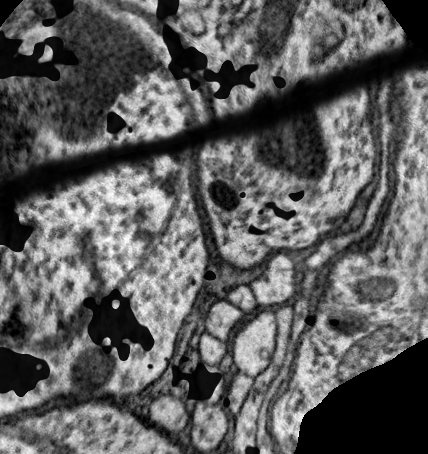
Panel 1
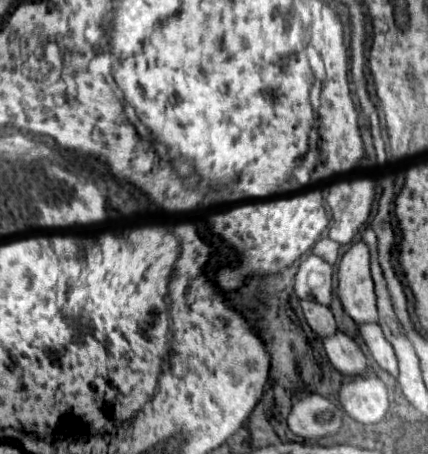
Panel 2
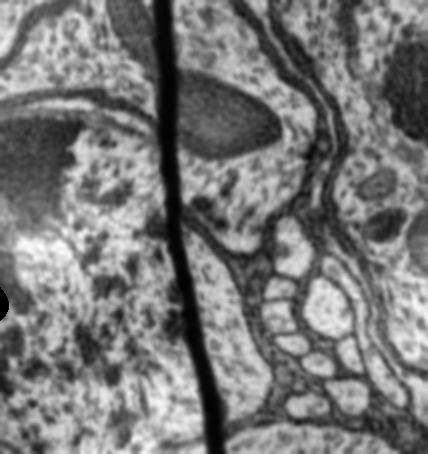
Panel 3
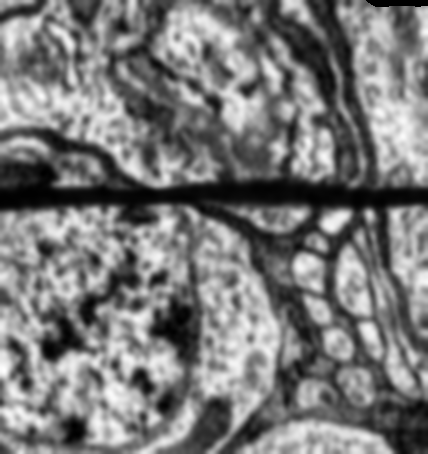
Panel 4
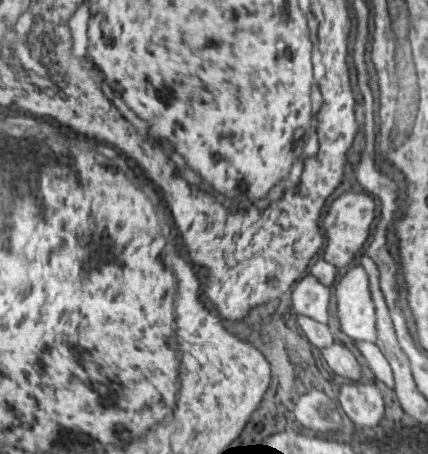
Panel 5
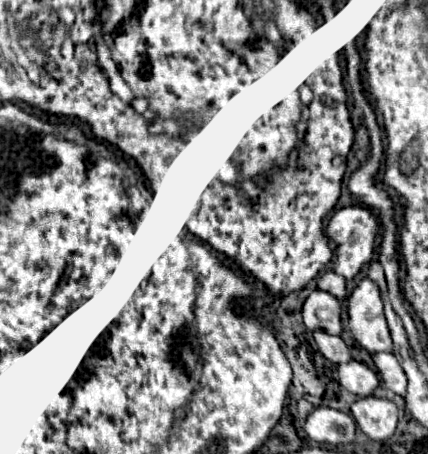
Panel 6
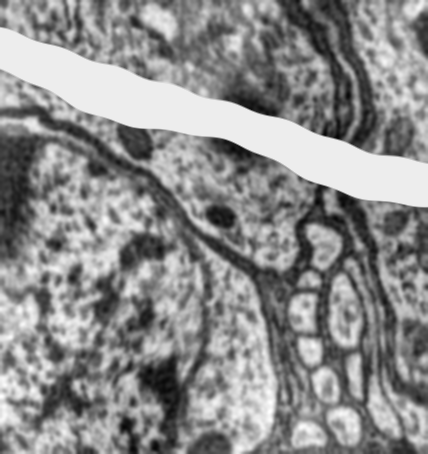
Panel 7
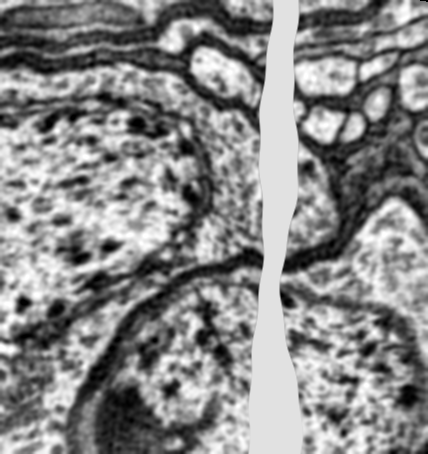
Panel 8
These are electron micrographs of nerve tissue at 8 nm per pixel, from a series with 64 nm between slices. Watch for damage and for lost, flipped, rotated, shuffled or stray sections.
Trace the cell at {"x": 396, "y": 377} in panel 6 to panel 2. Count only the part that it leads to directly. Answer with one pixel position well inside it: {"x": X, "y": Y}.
{"x": 383, "y": 354}

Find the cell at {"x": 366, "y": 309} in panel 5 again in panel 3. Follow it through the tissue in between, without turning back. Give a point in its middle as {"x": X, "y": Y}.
{"x": 324, "y": 308}

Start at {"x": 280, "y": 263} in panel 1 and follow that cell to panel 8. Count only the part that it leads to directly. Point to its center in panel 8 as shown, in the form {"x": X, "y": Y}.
{"x": 215, "y": 71}

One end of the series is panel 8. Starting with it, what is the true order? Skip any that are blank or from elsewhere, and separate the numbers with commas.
8, 5, 2, 6, 4, 7, 1, 3

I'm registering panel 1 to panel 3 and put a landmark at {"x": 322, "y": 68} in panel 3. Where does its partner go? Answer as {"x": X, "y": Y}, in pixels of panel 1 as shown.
{"x": 400, "y": 141}

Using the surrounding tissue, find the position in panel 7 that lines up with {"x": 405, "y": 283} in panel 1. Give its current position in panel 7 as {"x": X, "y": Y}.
{"x": 413, "y": 119}

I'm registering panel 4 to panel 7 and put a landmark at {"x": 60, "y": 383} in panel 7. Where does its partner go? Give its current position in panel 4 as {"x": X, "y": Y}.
{"x": 62, "y": 327}

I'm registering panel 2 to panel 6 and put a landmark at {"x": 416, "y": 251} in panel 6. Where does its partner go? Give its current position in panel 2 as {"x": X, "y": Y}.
{"x": 404, "y": 214}

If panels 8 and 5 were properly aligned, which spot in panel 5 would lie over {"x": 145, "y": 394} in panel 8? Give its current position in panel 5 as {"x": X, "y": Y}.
{"x": 43, "y": 182}

